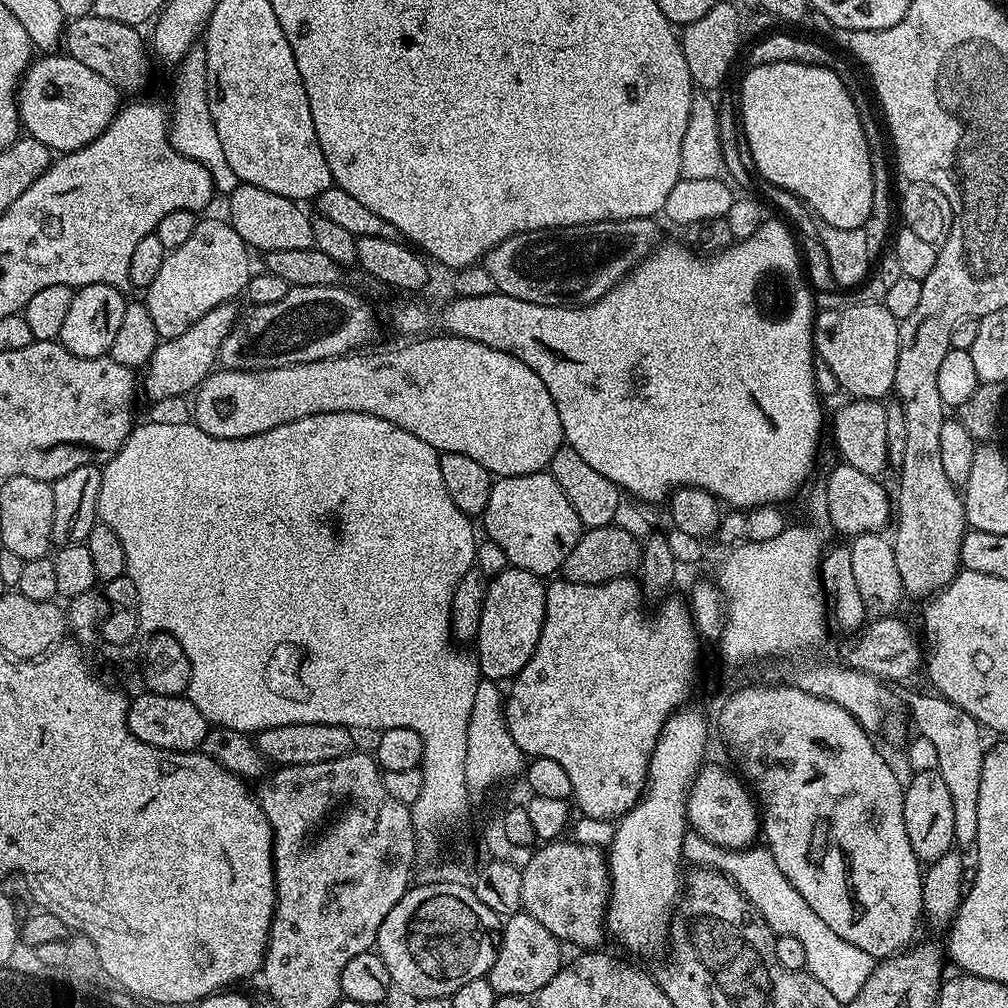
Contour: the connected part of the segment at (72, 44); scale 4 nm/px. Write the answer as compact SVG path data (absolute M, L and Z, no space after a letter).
M94 14L68 20L62 37L67 55L78 58L82 66L90 66L94 74L102 74L121 93L140 92L152 76L152 64L148 61L150 48L131 24L114 22L110 18L98 18Z

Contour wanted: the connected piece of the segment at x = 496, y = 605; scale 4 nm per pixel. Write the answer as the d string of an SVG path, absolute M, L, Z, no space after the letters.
M503 568L491 577L486 590L486 602L482 602L482 622L474 641L474 659L480 665L480 675L485 680L508 682L515 678L530 662L542 634L542 622L546 614L546 584L541 577L521 568Z

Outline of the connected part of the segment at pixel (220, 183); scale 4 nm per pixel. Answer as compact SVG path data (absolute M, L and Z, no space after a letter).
M202 46L192 47L175 65L176 77L172 80L172 112L170 108L170 123L168 124L168 141L176 152L181 152L188 160L198 162L210 170L213 189L217 193L231 194L238 183L234 170L230 170L230 161L222 151L222 141L218 139L218 130L214 130L214 118L210 118L210 102L208 101L208 83L206 82L206 50Z

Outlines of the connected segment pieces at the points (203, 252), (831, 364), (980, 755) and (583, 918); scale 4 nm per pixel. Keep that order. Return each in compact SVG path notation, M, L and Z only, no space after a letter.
M201 219L190 239L165 255L162 270L158 270L154 282L150 282L146 290L154 330L158 330L161 338L169 340L182 334L182 330L190 330L202 314L210 314L216 306L235 301L235 296L247 289L248 277L254 272L254 268L248 265L248 255L248 245L227 219Z
M855 304L842 306L838 310L820 310L816 314L816 325L812 328L814 352L819 363L821 360L828 367L829 374L849 392L849 397L883 401L884 395L893 391L896 382L900 326L901 321L896 320L883 304Z
M916 692L907 698L906 706L916 726L917 735L933 742L937 751L936 771L942 775L942 782L949 788L950 802L953 805L954 842L959 847L968 846L975 839L977 841L982 832L980 795L984 792L981 778L985 750L979 743L980 725L961 707L954 706L939 694L930 694Z
M568 839L541 843L533 851L530 862L520 869L523 911L538 918L538 922L565 945L580 948L576 950L596 950L606 940L608 862L605 853L594 845L575 844Z

